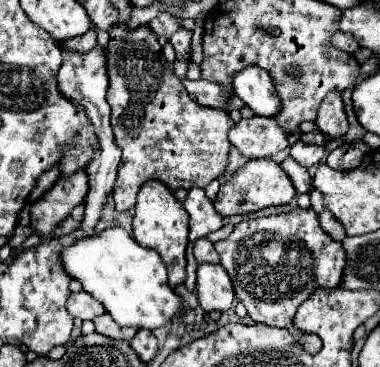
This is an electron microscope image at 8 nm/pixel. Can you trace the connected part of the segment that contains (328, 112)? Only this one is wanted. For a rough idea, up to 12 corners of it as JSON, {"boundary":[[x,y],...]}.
{"boundary":[[341,92],[327,94],[315,126],[327,138],[347,134]]}

